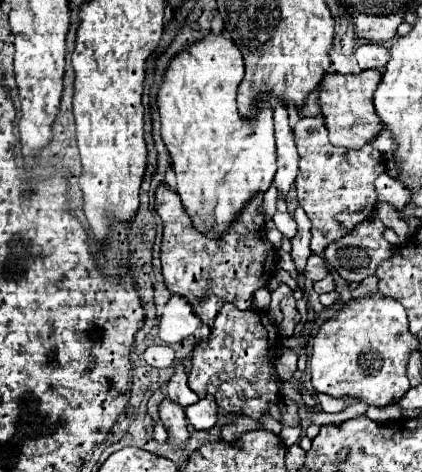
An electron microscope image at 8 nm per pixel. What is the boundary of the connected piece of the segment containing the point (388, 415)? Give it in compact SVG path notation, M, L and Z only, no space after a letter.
M399 404L388 405L382 409L374 409L368 405L366 416L374 419L376 423L394 423L402 418L402 408Z

